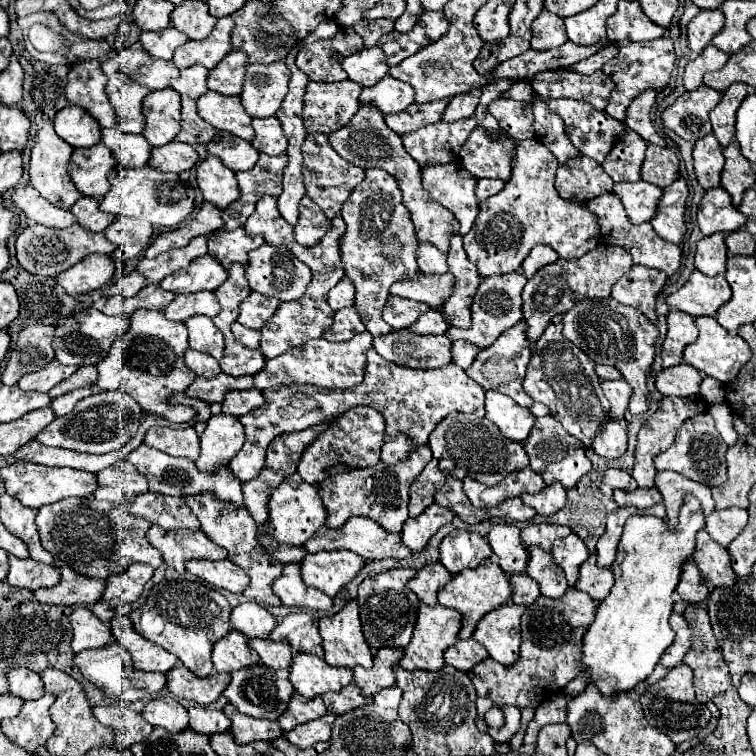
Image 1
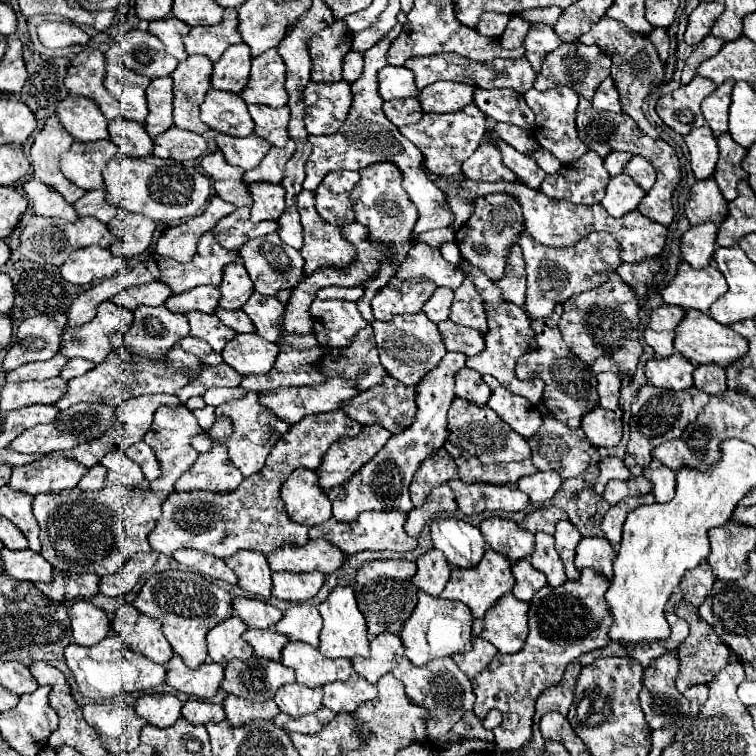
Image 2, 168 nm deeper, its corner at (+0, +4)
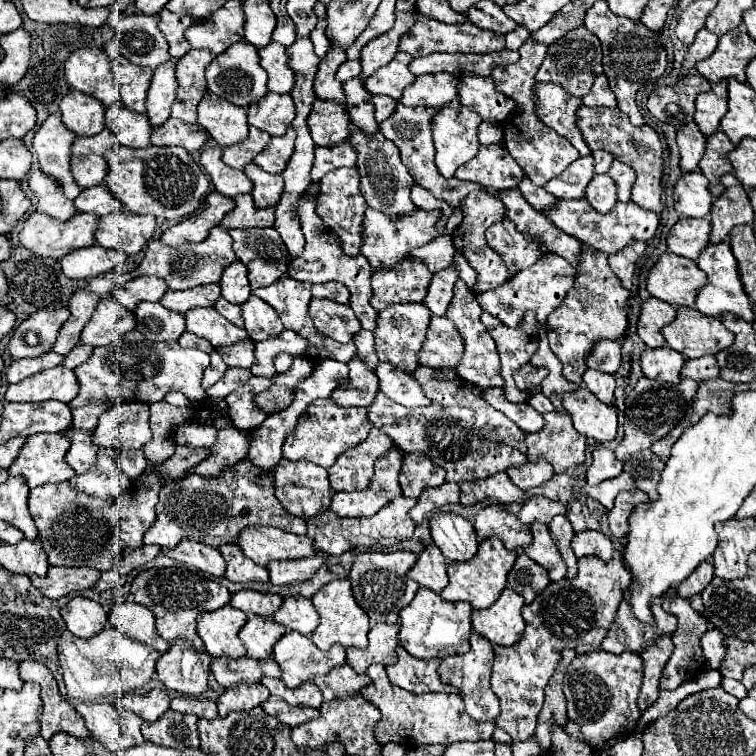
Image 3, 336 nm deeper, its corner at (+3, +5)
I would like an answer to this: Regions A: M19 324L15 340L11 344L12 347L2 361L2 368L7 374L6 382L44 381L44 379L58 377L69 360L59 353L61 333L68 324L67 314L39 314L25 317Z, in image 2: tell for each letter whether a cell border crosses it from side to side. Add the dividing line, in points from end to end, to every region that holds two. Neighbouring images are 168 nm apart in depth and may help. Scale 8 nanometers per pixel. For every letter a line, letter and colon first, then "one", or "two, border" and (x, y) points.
A: two, border (58, 353), (45, 360), (34, 360), (20, 364), (7, 374)

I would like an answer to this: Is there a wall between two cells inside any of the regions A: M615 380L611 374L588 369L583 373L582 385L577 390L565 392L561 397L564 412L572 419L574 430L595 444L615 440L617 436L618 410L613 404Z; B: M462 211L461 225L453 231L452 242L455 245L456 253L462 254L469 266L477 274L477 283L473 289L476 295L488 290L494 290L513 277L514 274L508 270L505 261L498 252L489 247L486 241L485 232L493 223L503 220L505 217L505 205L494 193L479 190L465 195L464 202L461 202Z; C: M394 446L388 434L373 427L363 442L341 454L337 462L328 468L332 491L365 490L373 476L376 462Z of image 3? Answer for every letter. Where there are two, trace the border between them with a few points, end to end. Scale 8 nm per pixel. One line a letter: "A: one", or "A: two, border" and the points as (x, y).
A: two, border (582, 385), (605, 404), (612, 404)
B: one
C: one

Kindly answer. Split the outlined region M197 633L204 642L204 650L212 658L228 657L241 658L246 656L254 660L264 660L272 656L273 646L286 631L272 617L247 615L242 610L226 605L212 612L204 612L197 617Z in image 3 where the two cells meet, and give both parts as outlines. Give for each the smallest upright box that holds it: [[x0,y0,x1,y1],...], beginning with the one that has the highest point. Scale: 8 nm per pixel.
[[197,605,248,658],[239,615,286,660]]

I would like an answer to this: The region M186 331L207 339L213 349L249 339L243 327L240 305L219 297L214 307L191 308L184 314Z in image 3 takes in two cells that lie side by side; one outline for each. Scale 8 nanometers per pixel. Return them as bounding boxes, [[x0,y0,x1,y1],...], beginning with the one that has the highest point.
[[214,297,244,327],[184,307,249,349]]

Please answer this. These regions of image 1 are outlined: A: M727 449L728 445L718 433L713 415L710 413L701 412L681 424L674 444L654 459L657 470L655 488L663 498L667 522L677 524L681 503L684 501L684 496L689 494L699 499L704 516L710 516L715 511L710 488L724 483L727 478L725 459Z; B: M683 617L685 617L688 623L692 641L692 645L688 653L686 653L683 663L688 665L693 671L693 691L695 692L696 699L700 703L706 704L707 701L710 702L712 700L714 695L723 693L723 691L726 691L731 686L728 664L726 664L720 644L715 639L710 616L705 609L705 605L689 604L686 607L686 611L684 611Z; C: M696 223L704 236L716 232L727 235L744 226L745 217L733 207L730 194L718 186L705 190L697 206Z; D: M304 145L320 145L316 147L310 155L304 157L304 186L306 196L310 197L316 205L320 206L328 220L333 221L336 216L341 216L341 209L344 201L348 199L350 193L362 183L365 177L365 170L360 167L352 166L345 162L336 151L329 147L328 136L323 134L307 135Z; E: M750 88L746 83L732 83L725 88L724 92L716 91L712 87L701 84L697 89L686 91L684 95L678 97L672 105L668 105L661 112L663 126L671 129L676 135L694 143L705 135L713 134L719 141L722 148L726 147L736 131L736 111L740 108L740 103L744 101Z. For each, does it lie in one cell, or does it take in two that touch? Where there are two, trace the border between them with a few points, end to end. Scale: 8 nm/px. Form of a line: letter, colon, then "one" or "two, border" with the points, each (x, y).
A: two, border (657, 471), (669, 469), (680, 472), (696, 482), (702, 482), (709, 488)
B: one
C: one
D: one
E: two, border (722, 92), (721, 98), (708, 112), (709, 123), (713, 133)

